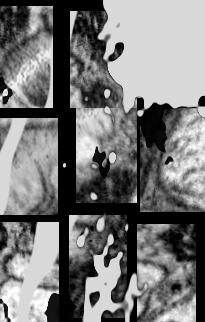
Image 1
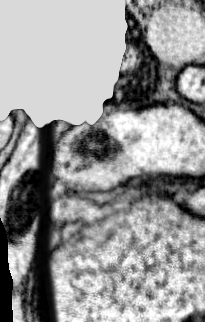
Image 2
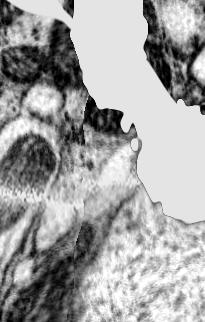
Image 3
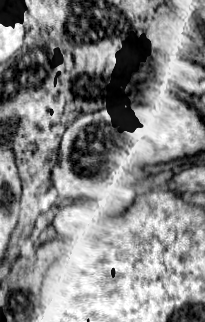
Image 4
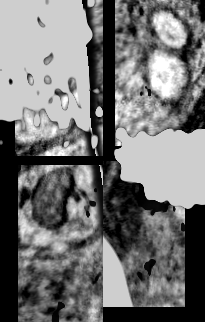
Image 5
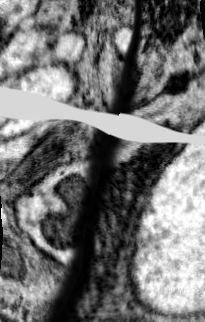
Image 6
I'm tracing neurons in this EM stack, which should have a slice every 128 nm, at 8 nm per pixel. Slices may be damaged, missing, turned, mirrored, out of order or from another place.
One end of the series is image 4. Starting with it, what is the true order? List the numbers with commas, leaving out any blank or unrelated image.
4, 2, 3, 1, 6, 5

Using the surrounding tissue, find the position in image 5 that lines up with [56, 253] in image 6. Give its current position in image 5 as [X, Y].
[52, 234]

